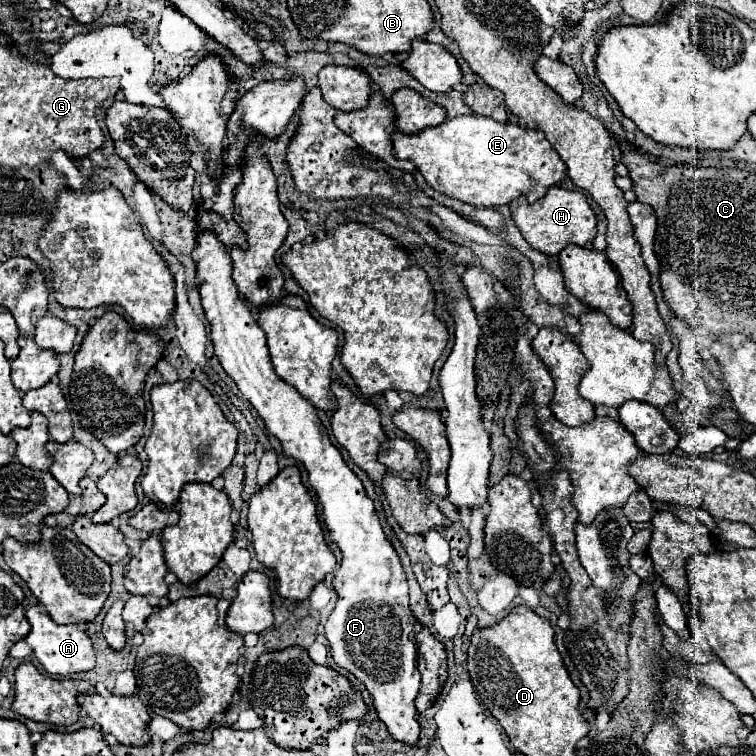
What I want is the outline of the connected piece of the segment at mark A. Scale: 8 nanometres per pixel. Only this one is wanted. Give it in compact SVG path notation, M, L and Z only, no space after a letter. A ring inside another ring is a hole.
M40 604L38 606L30 606L26 610L26 618L28 618L30 626L32 626L26 642L32 646L34 656L40 660L40 664L44 666L44 670L48 674L66 676L66 674L86 672L86 670L94 668L96 656L94 656L92 640L80 626L76 626L76 624L66 624L66 626L56 624Z

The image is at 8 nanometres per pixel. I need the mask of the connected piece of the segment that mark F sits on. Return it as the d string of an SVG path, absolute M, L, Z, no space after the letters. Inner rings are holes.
M200 230L192 258L196 262L196 286L202 308L212 326L214 354L244 398L258 410L266 428L282 442L282 452L306 466L308 482L322 504L330 538L342 550L342 564L332 580L338 602L324 624L334 664L354 674L366 686L392 738L416 746L420 736L414 706L420 688L420 672L416 668L416 634L420 624L408 606L408 582L400 558L380 526L374 502L366 496L362 482L346 466L338 448L332 446L316 408L296 388L276 376L266 336L232 282L232 260L226 246L210 230Z

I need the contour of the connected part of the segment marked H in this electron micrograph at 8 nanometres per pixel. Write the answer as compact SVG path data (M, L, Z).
M554 186L548 190L544 198L540 198L534 204L528 204L526 198L516 198L510 202L510 212L520 228L526 242L548 256L558 256L568 244L586 246L596 236L596 214L592 212L586 196L580 190L566 190L560 186Z

